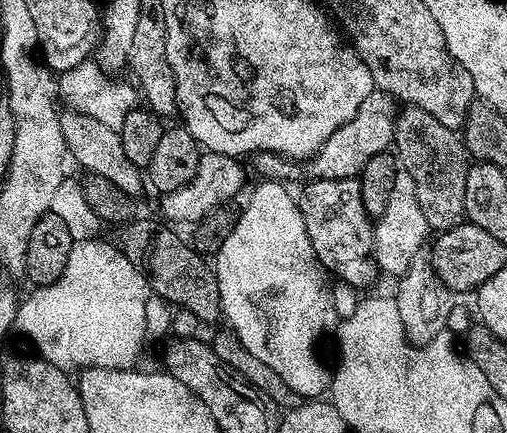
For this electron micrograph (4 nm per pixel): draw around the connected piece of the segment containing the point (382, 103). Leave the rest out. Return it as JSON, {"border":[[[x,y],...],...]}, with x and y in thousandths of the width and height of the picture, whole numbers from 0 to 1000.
{"border":[[[736,210],[728,224],[714,229],[714,247],[643,330],[635,330],[623,360],[602,370],[600,400],[607,413],[690,413],[708,411],[714,386],[738,358],[759,351],[775,333],[781,312],[783,236],[767,215]]]}

